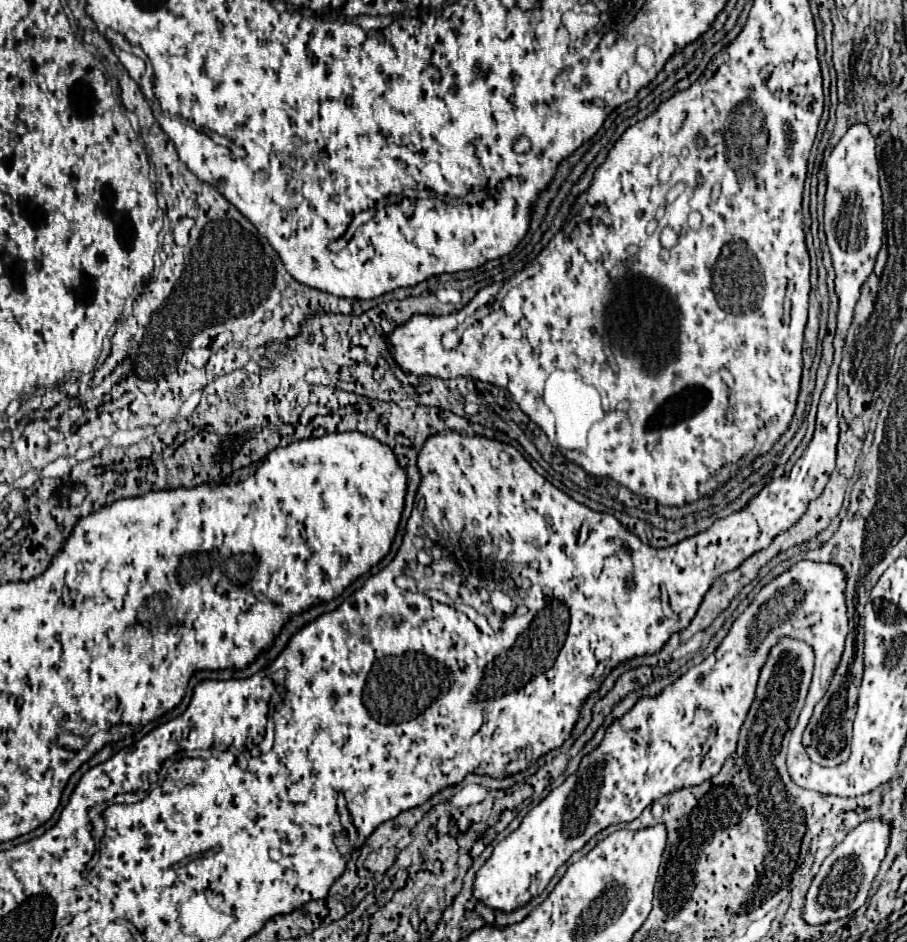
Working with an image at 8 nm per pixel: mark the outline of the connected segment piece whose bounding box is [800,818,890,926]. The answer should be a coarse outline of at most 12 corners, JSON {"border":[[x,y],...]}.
{"border":[[890,824],[850,830],[814,876],[800,918],[854,914],[886,854]]}

